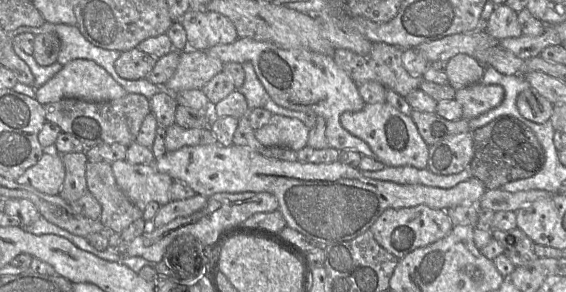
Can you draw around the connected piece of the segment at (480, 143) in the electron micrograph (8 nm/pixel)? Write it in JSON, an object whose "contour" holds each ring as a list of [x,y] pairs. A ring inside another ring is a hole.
{"contour":[[[500,116],[488,124],[471,131],[474,157],[472,175],[483,182],[487,189],[500,189],[506,183],[530,178],[545,163],[544,150],[534,132],[518,119]]]}

